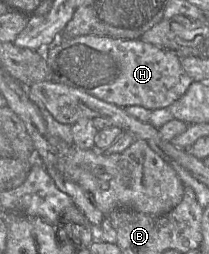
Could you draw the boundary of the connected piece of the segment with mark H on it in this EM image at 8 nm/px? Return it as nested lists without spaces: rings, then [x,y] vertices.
[[[82,35],[55,44],[42,53],[51,70],[52,81],[123,108],[133,105],[151,111],[168,108],[193,82],[182,68],[179,56],[141,39]]]

